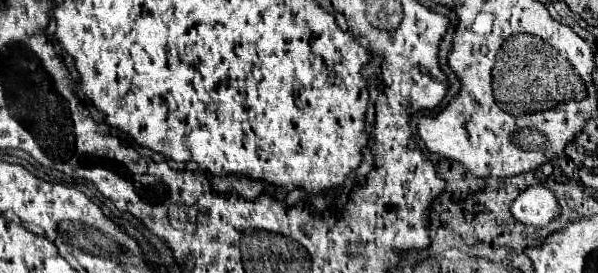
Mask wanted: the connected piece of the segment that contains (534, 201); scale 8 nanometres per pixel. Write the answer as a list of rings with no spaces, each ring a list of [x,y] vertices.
[[[531,186],[511,204],[511,212],[521,224],[543,228],[561,214],[561,208],[549,188]]]

